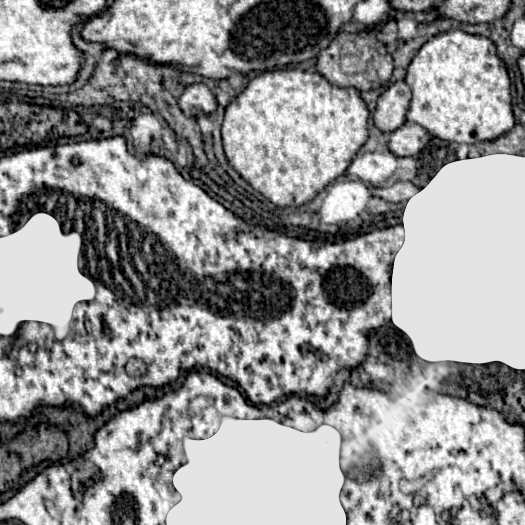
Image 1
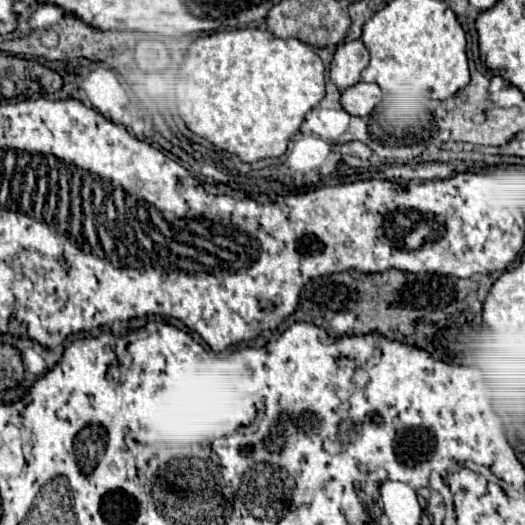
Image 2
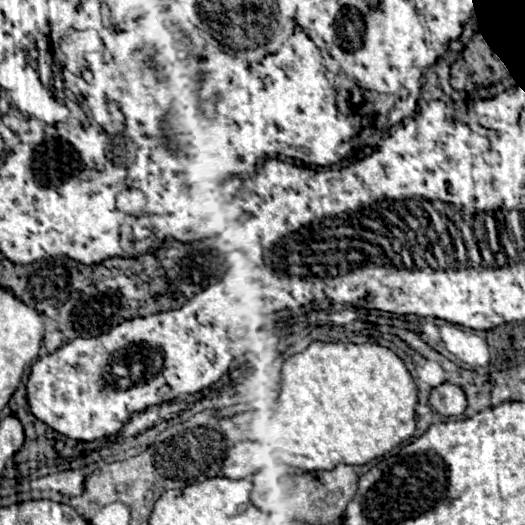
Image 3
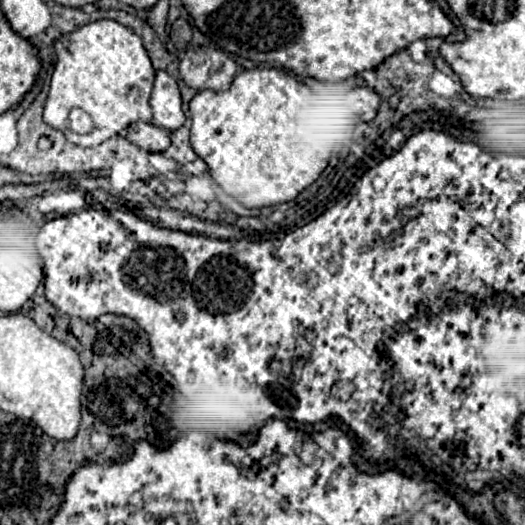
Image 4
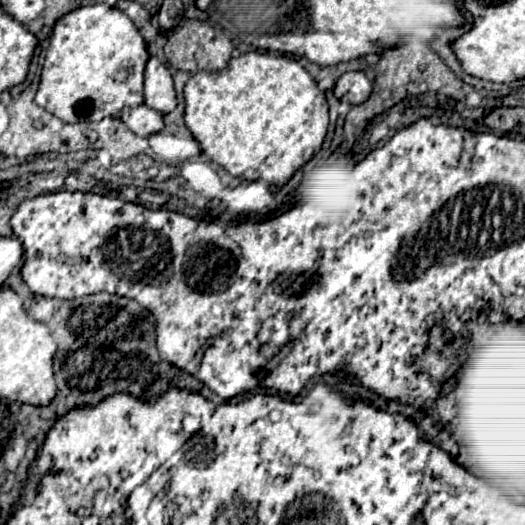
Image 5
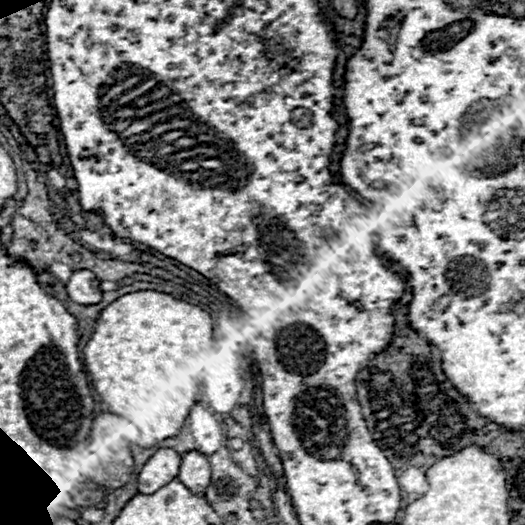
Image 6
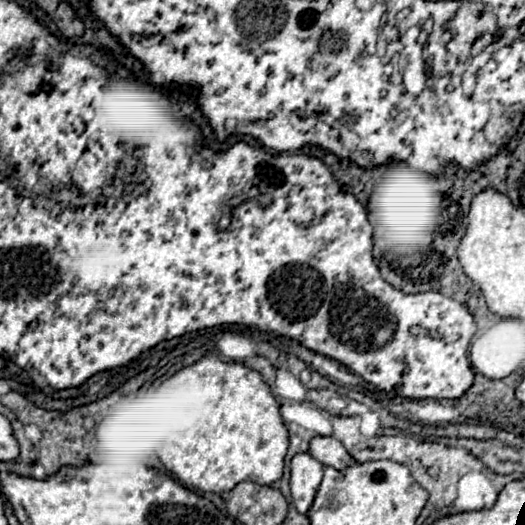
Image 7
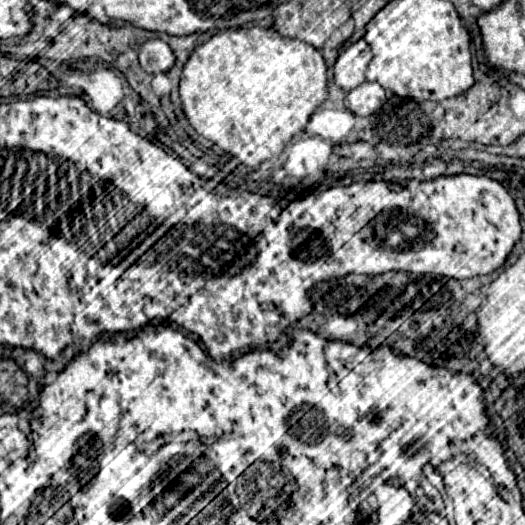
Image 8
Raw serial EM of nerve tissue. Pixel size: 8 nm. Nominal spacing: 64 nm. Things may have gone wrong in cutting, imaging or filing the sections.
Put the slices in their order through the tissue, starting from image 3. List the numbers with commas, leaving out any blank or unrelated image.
3, 2, 8, 1, 6, 5, 7, 4

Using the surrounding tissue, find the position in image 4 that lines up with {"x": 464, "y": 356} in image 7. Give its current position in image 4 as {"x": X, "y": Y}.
{"x": 45, "y": 263}

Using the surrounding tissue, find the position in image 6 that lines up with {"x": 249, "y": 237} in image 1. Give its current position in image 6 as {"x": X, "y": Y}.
{"x": 227, "y": 275}

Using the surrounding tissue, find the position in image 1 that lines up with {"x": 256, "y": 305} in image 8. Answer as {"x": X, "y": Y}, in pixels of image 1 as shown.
{"x": 295, "y": 347}

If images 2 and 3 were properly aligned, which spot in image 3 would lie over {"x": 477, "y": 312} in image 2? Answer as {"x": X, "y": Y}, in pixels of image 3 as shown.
{"x": 47, "y": 309}

